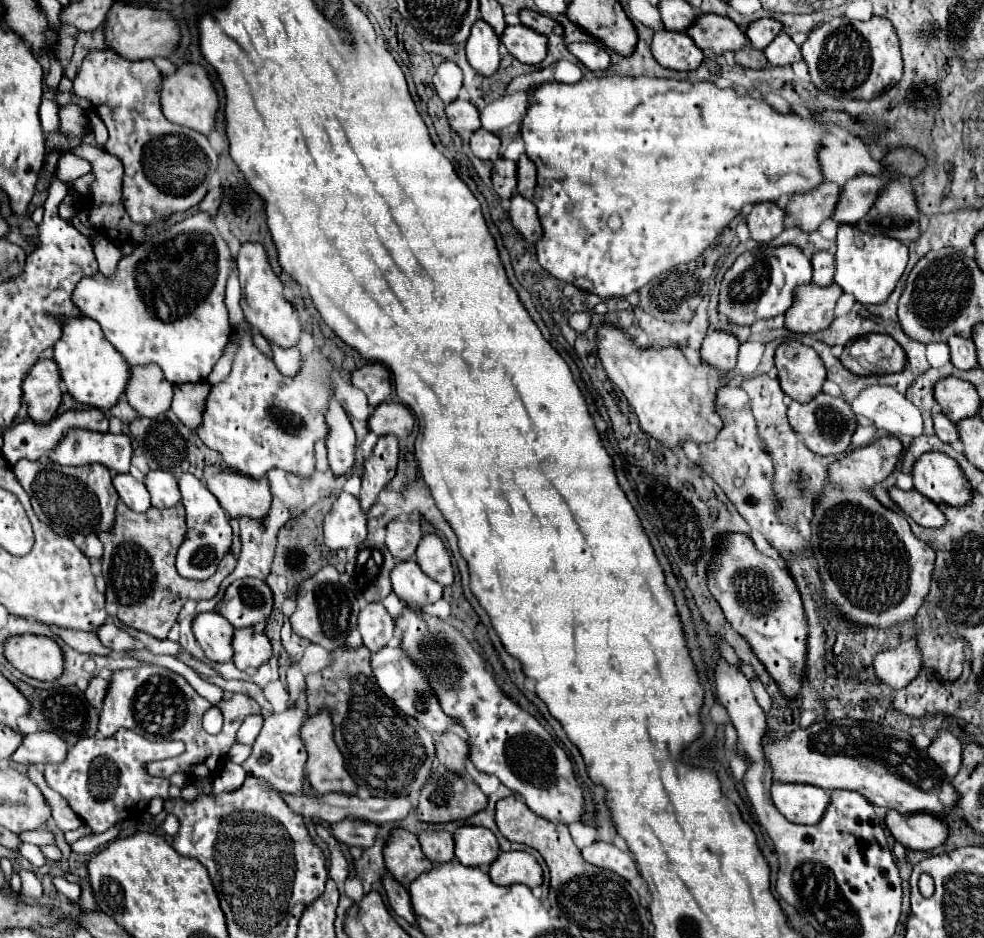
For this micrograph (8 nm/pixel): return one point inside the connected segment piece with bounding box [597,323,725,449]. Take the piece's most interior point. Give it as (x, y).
(675, 402)

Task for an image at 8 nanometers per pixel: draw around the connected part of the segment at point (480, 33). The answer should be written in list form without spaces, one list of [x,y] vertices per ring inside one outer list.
[[[475,21],[471,27],[471,35],[465,43],[465,53],[469,65],[483,77],[491,77],[497,73],[501,57],[499,57],[499,37],[485,21]]]

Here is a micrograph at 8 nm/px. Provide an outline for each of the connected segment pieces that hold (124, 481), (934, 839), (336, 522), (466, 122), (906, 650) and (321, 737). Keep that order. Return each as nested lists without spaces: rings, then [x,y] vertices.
[[[125,473],[125,475],[115,475],[113,477],[113,485],[121,497],[121,501],[137,511],[137,513],[143,513],[151,507],[149,503],[149,493],[145,489],[145,483],[143,481],[137,481],[131,473]]]
[[[887,811],[885,825],[895,841],[915,851],[931,851],[947,839],[947,825],[929,813],[899,815],[897,811]]]
[[[341,493],[335,507],[325,517],[325,545],[333,551],[359,547],[367,539],[367,513],[361,509],[359,499]]]
[[[455,99],[453,103],[449,103],[445,107],[445,113],[447,113],[451,129],[455,129],[457,133],[461,133],[461,131],[473,133],[473,131],[477,131],[481,127],[481,123],[479,123],[479,111],[469,101]]]
[[[917,639],[903,641],[897,649],[879,653],[875,657],[875,673],[893,689],[903,689],[921,671],[921,653]]]
[[[321,711],[321,715],[313,715],[311,719],[307,719],[303,723],[303,729],[301,729],[301,739],[305,741],[305,747],[307,747],[307,753],[309,753],[309,759],[307,759],[307,765],[305,765],[305,773],[309,777],[309,783],[311,787],[317,791],[317,793],[345,793],[345,795],[355,795],[357,793],[357,785],[353,783],[351,775],[345,771],[345,765],[343,765],[343,755],[341,751],[337,751],[337,745],[333,741],[333,723],[331,723],[331,715],[327,715],[325,711]]]

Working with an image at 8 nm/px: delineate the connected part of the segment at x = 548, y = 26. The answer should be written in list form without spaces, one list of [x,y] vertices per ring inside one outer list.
[[[527,9],[521,11],[519,21],[523,25],[531,27],[533,31],[541,33],[541,35],[559,35],[559,37],[563,37],[563,27],[557,21],[553,21],[551,17],[545,17],[545,15],[537,13],[537,11],[527,11]]]

